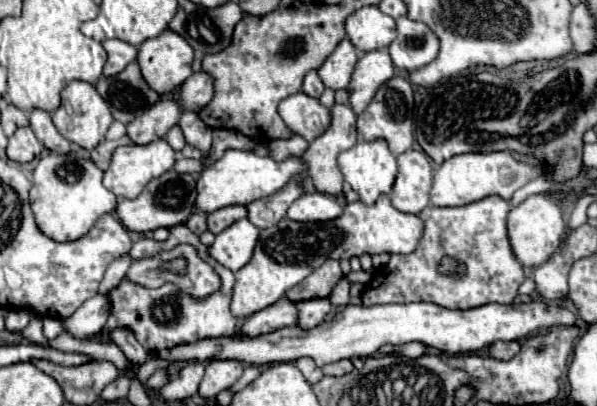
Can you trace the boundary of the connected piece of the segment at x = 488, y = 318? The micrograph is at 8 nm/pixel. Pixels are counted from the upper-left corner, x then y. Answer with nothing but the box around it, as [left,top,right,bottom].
[155,301,575,367]

